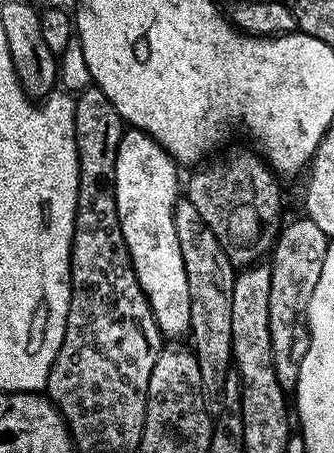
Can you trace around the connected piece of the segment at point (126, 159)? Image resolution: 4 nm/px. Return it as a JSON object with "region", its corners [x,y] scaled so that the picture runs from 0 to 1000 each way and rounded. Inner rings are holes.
{"region":[[[392,283],[371,294],[362,318],[350,327],[341,415],[362,521],[374,521],[374,539],[386,547],[410,627],[422,627],[422,645],[434,645],[446,680],[476,717],[476,735],[512,751],[545,748],[536,744],[545,737],[551,744],[572,724],[566,715],[566,618],[554,618],[554,574],[542,574],[530,501],[518,497],[524,448],[542,437],[542,393],[536,402],[533,373],[539,375],[539,369],[524,351],[431,287]]]}

